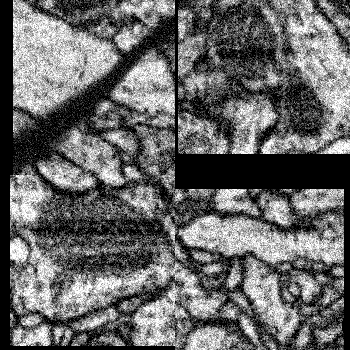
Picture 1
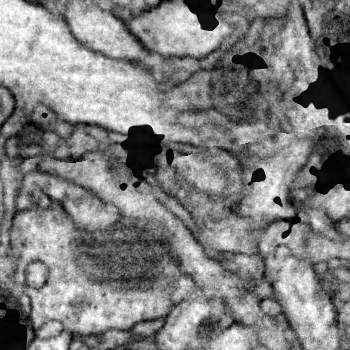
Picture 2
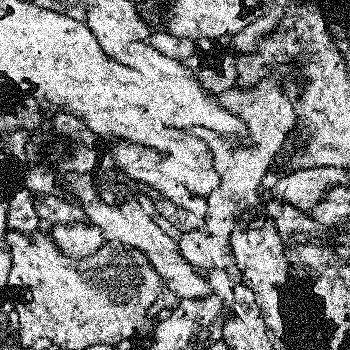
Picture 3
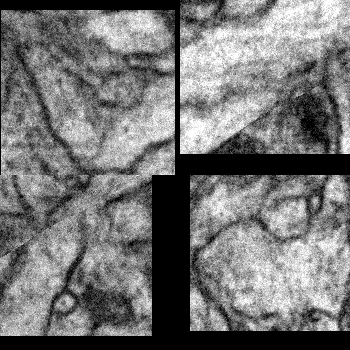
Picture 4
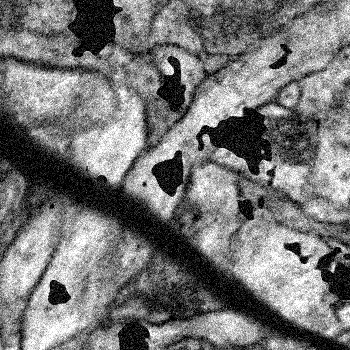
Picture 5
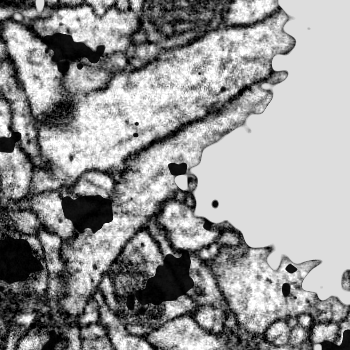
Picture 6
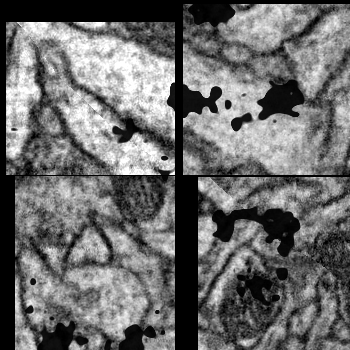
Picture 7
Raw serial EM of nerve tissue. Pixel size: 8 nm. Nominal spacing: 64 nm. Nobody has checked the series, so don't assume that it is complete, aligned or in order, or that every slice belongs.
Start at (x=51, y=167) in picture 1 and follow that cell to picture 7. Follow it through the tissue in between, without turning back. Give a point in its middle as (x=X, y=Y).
(x=91, y=249)

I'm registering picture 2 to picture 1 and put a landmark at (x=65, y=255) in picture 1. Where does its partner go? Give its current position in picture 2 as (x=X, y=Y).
(x=85, y=277)

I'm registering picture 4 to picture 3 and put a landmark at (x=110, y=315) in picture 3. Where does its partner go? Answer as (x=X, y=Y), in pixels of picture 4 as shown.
(x=251, y=287)

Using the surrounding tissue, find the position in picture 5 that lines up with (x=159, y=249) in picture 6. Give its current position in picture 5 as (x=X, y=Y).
(x=235, y=169)

